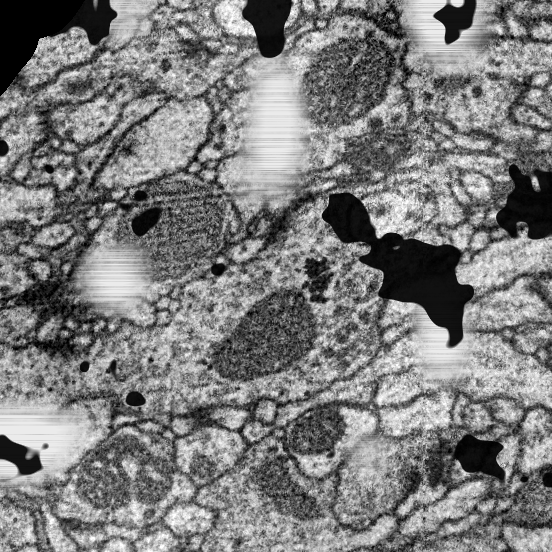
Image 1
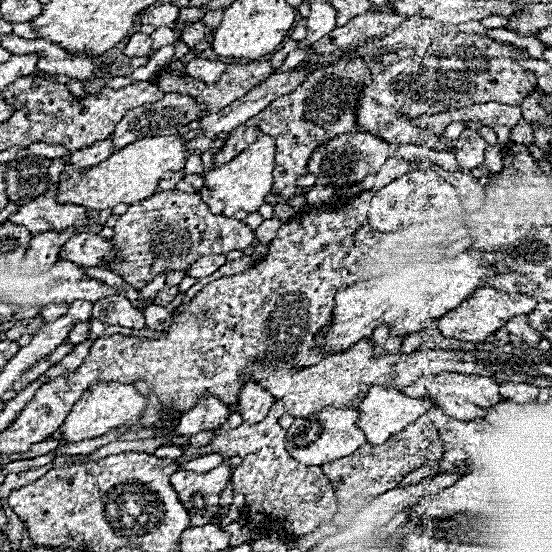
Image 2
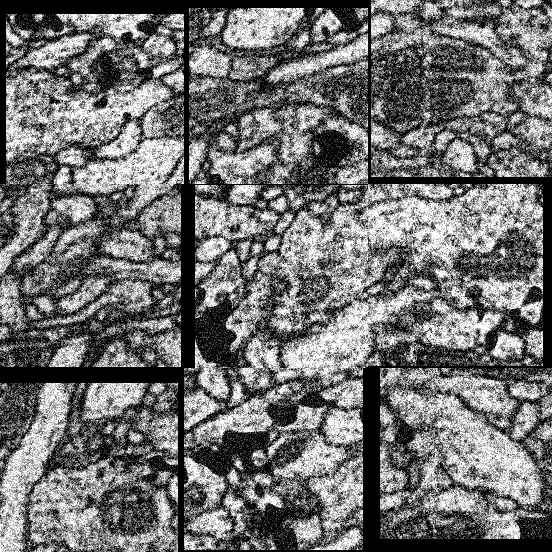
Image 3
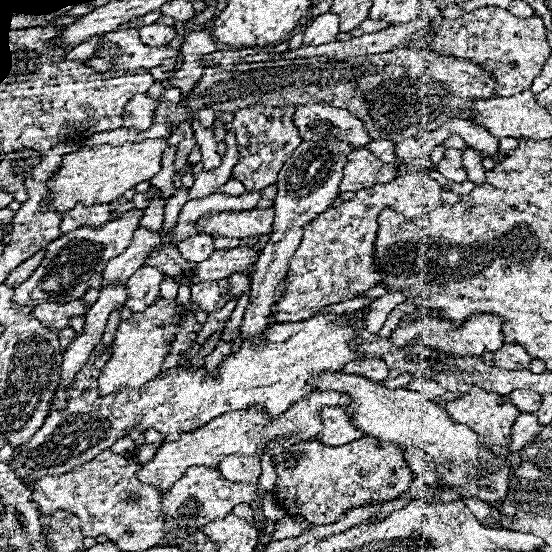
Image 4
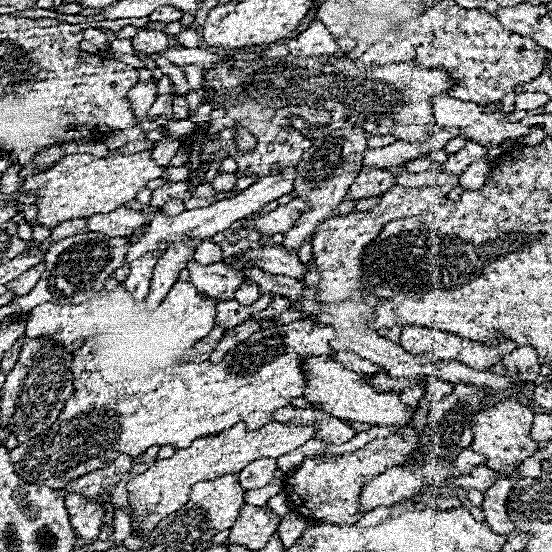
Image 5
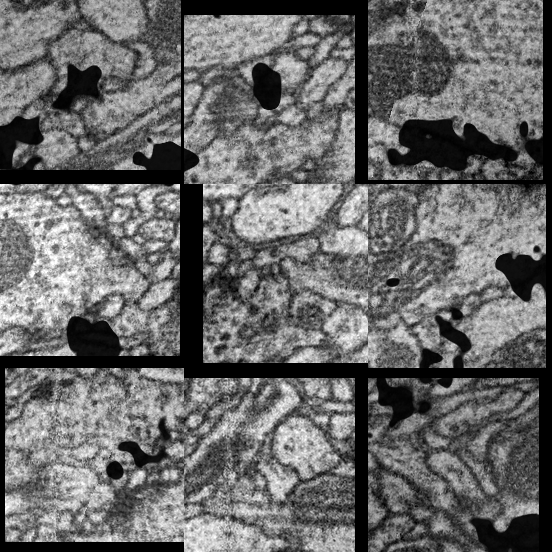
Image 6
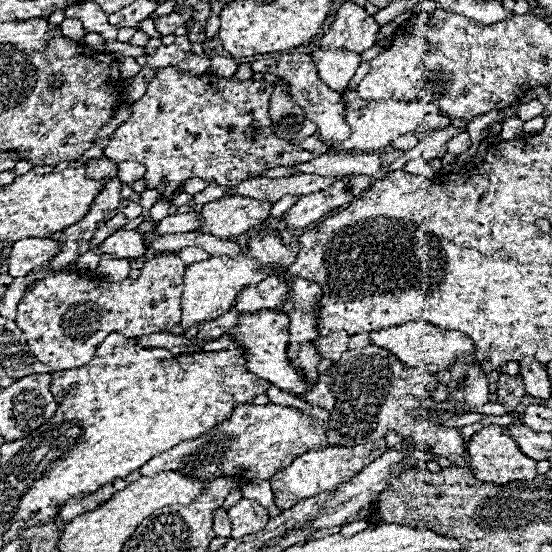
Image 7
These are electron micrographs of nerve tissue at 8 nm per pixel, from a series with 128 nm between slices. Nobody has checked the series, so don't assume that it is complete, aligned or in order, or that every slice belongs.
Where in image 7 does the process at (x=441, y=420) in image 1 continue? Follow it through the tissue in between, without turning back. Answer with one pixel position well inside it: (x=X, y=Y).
(x=253, y=444)

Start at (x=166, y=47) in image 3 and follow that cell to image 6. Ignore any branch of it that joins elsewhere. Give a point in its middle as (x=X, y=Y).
(x=158, y=229)

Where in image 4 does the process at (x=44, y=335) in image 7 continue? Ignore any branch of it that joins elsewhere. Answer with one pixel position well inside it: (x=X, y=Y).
(x=54, y=317)

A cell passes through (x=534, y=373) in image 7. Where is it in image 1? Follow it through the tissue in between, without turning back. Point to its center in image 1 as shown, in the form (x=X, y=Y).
(x=506, y=411)

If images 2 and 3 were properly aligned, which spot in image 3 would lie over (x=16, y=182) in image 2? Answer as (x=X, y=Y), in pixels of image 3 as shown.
(x=26, y=182)

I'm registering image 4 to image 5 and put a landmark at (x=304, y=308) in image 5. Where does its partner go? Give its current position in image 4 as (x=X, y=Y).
(x=292, y=308)

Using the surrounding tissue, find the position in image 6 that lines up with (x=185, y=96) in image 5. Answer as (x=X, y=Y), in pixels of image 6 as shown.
(x=212, y=285)

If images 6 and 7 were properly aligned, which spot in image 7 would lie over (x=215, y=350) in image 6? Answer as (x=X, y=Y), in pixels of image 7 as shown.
(x=200, y=161)

